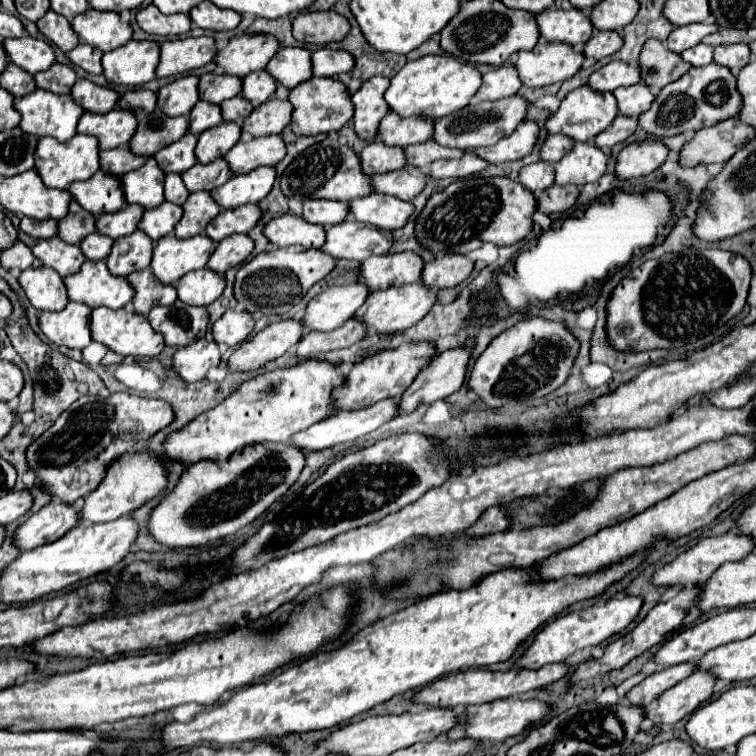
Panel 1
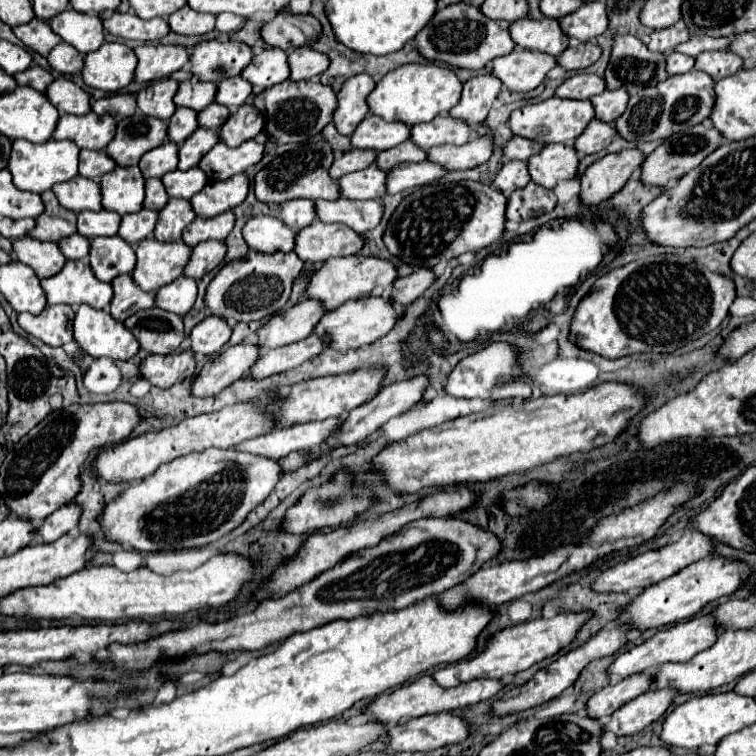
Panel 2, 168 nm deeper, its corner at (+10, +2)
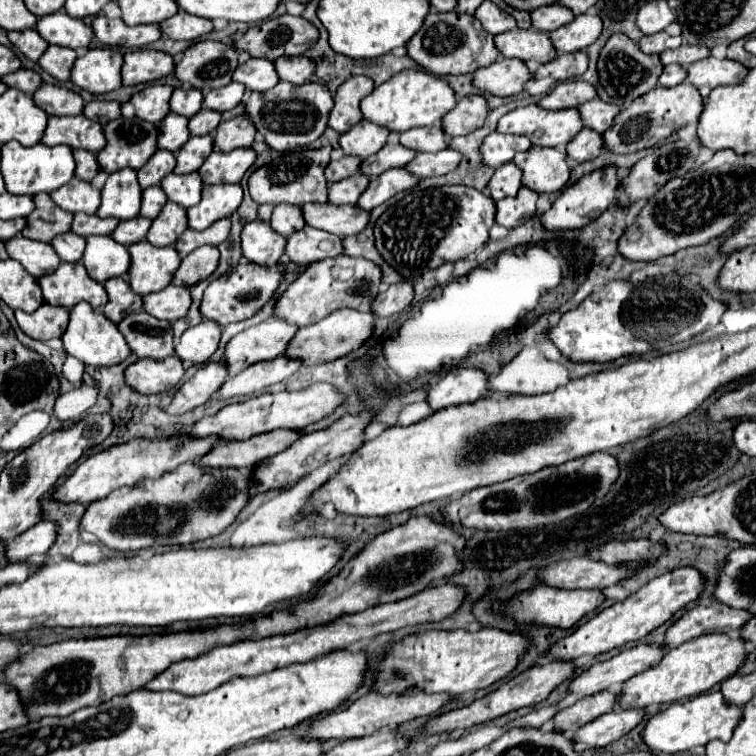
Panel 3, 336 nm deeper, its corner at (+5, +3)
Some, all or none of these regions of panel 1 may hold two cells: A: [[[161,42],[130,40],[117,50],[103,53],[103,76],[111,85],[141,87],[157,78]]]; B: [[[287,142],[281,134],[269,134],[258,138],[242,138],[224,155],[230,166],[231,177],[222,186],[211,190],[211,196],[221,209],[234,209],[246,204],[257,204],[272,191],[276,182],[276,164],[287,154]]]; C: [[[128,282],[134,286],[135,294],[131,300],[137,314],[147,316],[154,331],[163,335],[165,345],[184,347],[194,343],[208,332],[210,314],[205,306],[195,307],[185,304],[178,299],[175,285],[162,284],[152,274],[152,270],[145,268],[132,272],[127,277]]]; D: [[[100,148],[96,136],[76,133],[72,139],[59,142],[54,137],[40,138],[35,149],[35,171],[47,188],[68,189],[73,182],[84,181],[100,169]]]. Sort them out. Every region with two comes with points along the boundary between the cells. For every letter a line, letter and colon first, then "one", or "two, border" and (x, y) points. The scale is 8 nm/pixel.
A: one
B: two, border (274, 166), (258, 166), (246, 173), (231, 175)
C: two, border (178, 299), (168, 305), (155, 305), (147, 315)
D: one

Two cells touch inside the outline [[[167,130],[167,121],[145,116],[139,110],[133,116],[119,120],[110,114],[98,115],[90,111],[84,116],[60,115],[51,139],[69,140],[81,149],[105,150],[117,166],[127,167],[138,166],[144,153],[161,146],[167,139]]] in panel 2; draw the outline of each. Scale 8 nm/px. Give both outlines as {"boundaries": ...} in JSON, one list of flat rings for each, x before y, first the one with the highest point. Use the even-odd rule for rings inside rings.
{"boundaries":[[[139,110,116,123,115,135,105,146,105,152,117,166,138,166,144,153,161,146,167,139,167,121,145,116]],[[88,112,84,116,60,115,52,140,69,140,81,149,105,150,115,135,116,118]]]}

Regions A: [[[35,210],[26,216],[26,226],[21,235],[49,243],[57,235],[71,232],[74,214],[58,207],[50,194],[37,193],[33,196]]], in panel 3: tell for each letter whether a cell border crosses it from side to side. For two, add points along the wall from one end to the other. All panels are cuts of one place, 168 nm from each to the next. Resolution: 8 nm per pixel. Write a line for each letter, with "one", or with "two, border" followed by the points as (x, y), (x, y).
A: one

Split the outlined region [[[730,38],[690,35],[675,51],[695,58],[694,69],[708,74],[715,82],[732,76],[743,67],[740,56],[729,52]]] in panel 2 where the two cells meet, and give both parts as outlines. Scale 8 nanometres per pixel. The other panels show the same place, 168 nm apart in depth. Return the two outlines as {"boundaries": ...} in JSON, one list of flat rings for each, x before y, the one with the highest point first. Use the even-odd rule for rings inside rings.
{"boundaries":[[[690,35,690,39,676,46,675,51,696,59,696,56,703,52,729,50,730,41,730,38,725,37,714,38,704,35]],[[729,50,703,52,696,56,694,64,694,69,705,72,715,82,736,74,742,67,742,58]]]}

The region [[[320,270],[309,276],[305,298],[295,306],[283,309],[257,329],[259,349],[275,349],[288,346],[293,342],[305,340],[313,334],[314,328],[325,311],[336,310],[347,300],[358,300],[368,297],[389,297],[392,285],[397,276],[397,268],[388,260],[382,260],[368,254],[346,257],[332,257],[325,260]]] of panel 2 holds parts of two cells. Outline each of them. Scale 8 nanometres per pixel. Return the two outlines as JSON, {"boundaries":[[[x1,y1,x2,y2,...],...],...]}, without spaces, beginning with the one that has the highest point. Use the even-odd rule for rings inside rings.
{"boundaries":[[[368,254,332,257,325,260,320,270,309,276,305,299,317,300,325,311,336,310,347,300,368,297,389,297,397,276,397,268,388,260]],[[301,299,295,306,283,309,257,329,259,349,275,349,305,340,313,334,325,308,317,300]]]}

